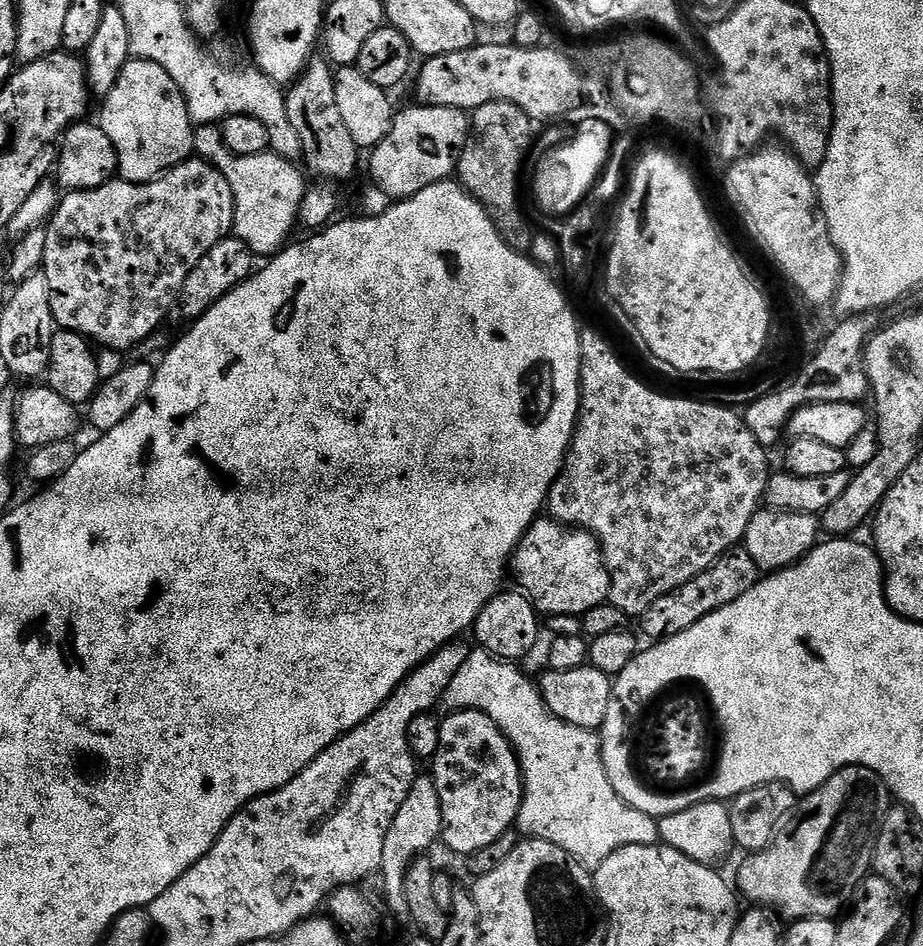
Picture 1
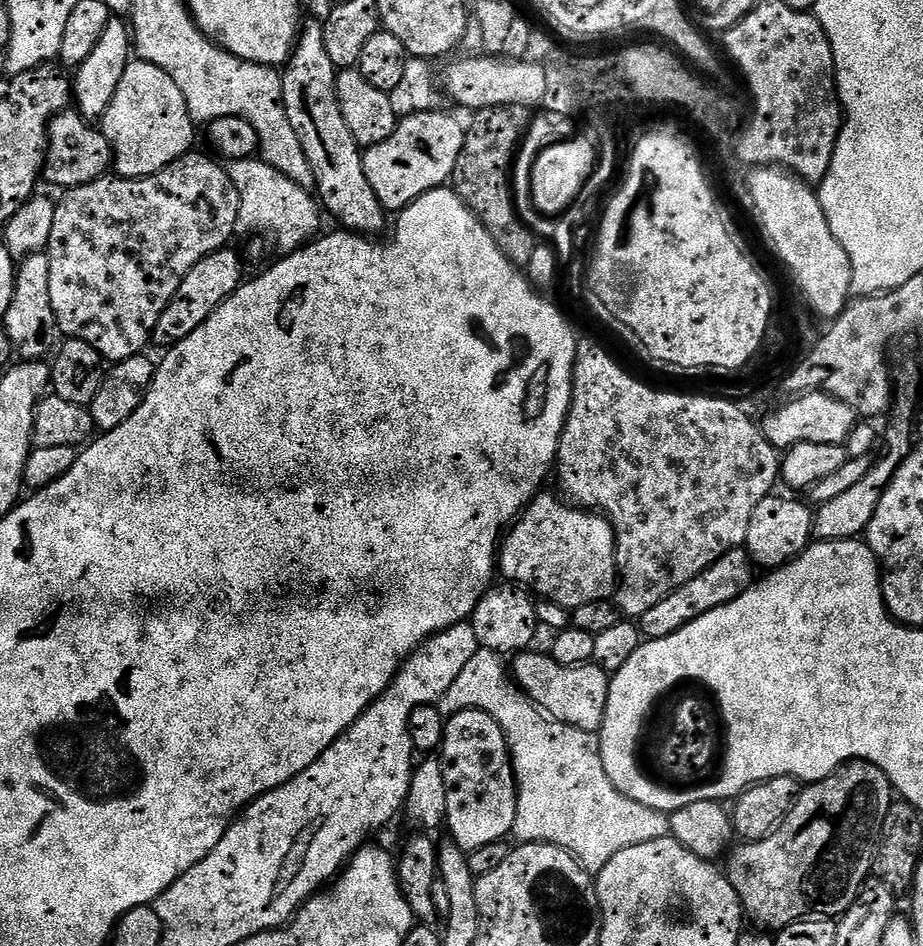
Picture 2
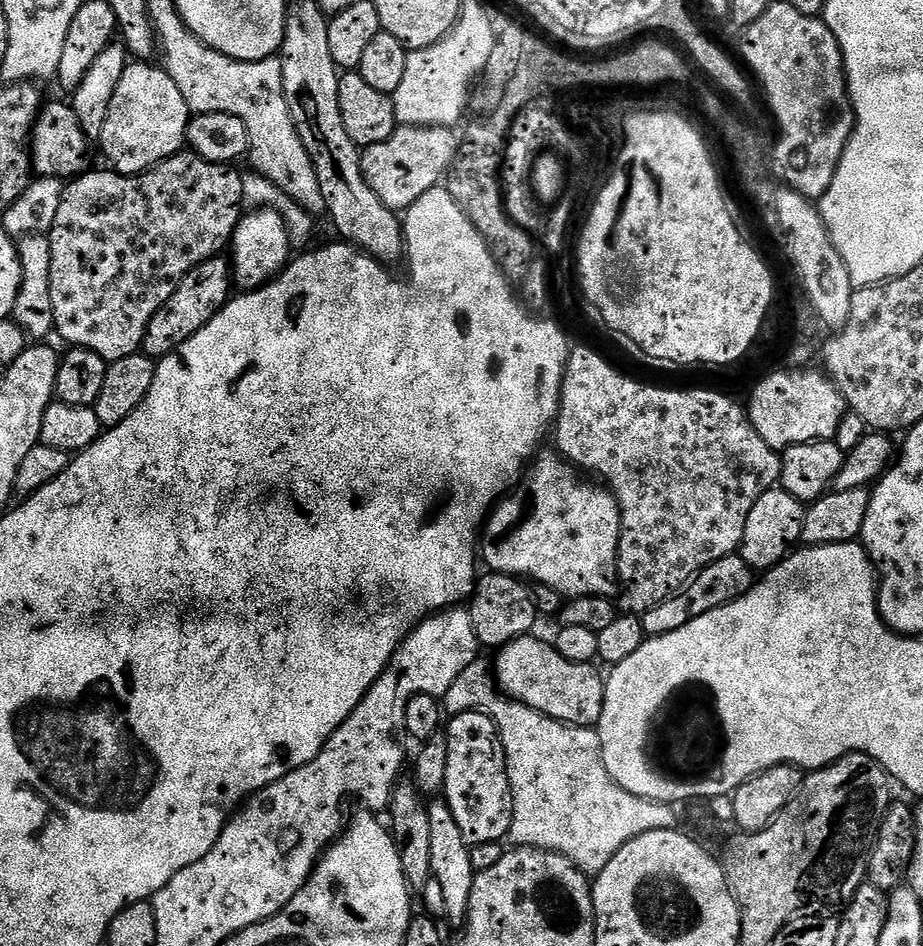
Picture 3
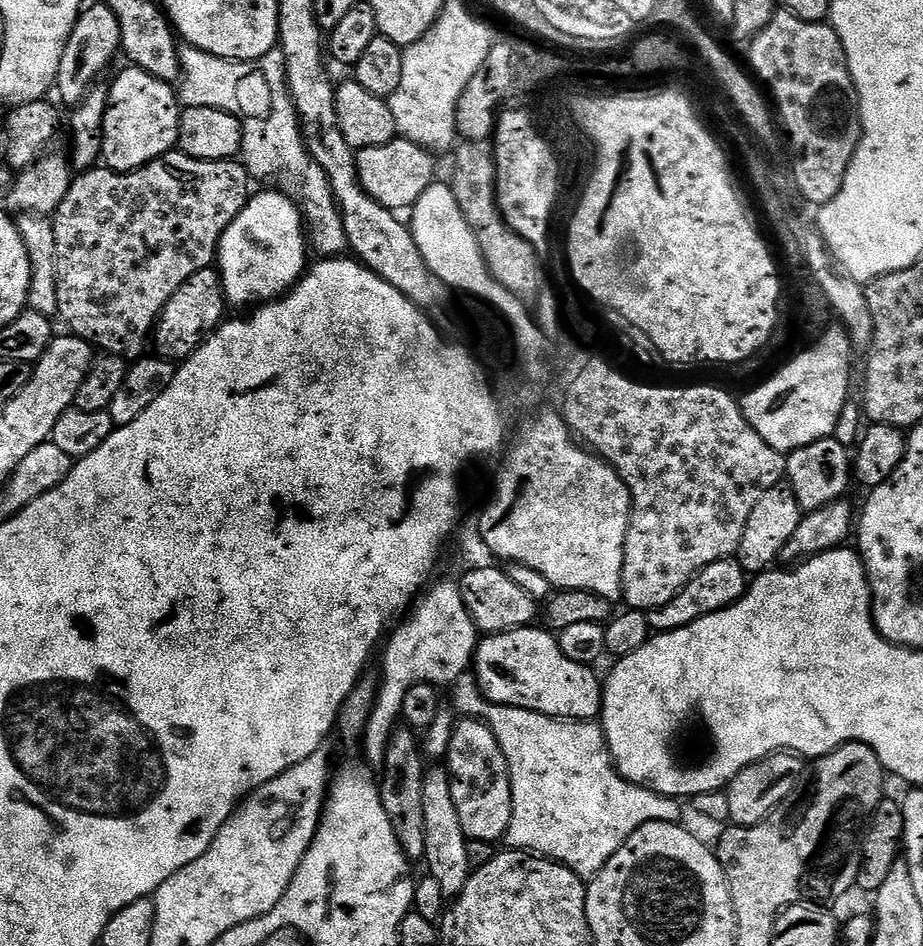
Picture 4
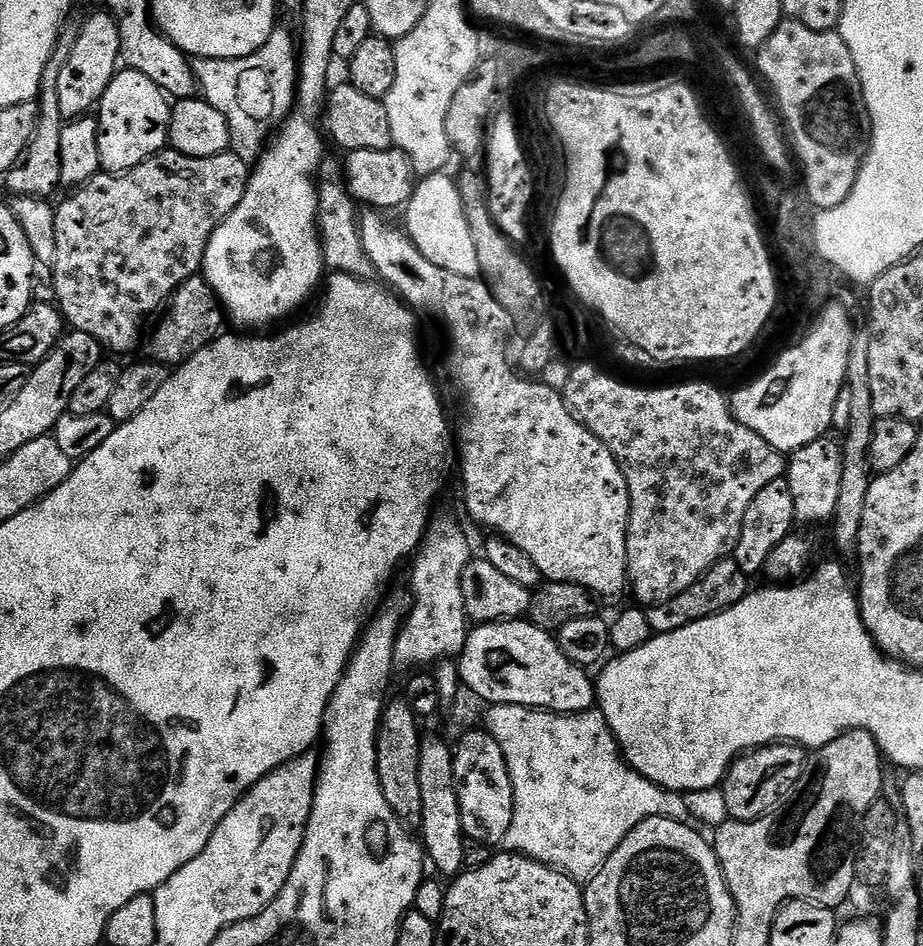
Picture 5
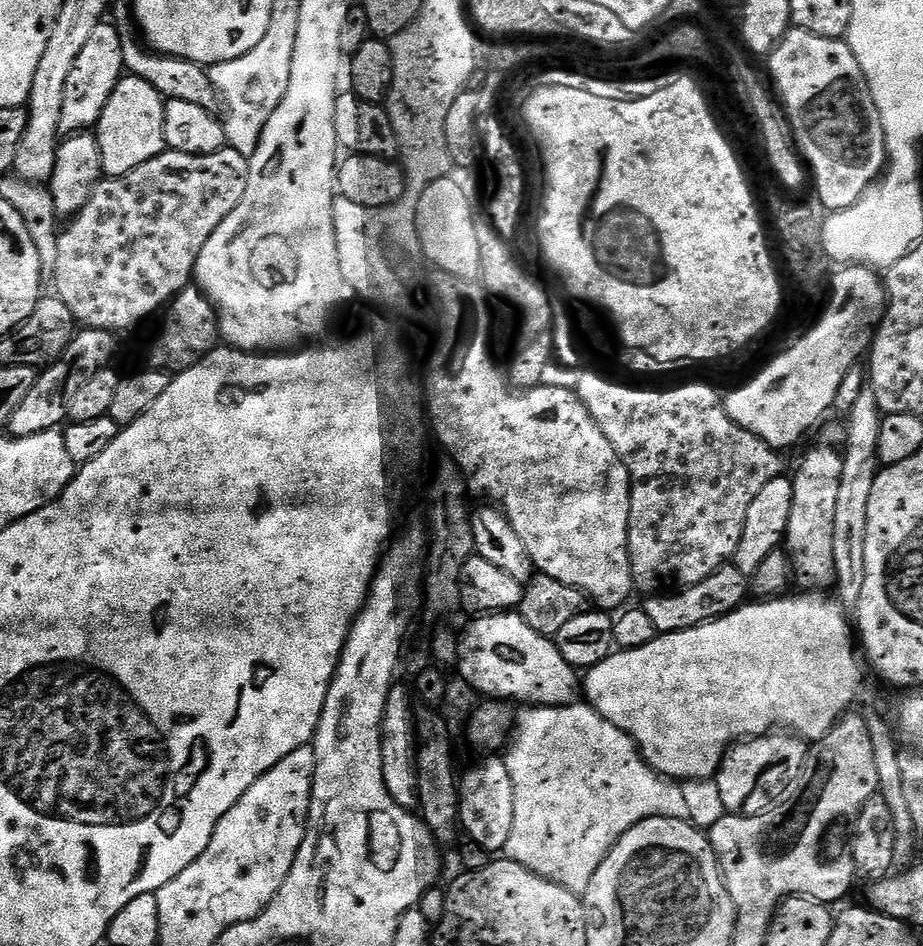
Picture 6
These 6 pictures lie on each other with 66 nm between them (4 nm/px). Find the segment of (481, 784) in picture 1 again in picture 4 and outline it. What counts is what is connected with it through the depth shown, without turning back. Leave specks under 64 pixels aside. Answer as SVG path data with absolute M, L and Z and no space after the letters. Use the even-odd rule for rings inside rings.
M464 718L456 724L453 737L450 738L449 752L446 757L446 767L450 782L450 794L454 794L454 806L458 809L458 818L462 822L462 830L469 840L490 842L496 844L508 835L510 818L512 817L512 787L506 754L502 754L502 746L498 746L498 738L483 720Z

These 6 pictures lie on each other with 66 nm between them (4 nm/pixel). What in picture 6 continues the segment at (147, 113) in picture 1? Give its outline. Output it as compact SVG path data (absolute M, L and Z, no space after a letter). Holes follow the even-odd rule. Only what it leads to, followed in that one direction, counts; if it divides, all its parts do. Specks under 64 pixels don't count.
M121 76L94 129L100 151L100 170L105 177L130 174L130 170L142 166L142 162L150 162L150 158L166 150L165 103L164 97L158 94L158 90L154 90L154 86L150 86L150 82L142 82L142 78L137 76Z

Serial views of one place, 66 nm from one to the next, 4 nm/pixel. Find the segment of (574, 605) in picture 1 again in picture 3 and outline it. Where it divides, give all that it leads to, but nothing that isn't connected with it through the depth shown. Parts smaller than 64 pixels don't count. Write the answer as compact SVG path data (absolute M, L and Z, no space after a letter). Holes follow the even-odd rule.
M552 450L543 452L531 461L519 487L505 495L485 520L483 563L485 560L491 571L550 586L565 598L615 597L616 551L620 545L618 502L603 483L585 478L563 456Z

